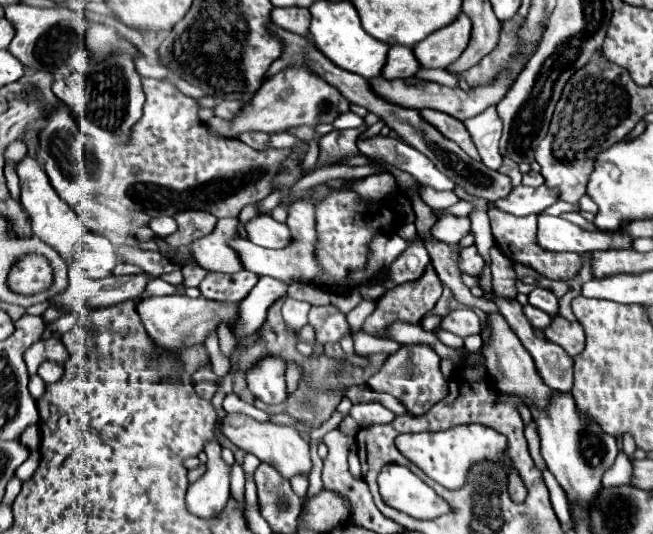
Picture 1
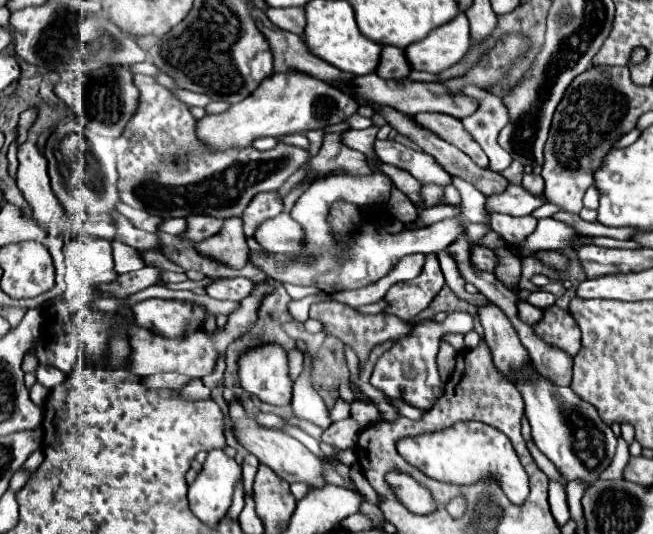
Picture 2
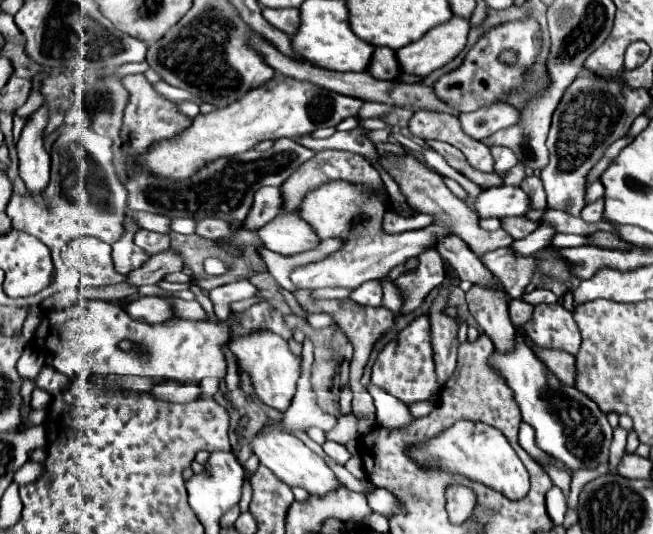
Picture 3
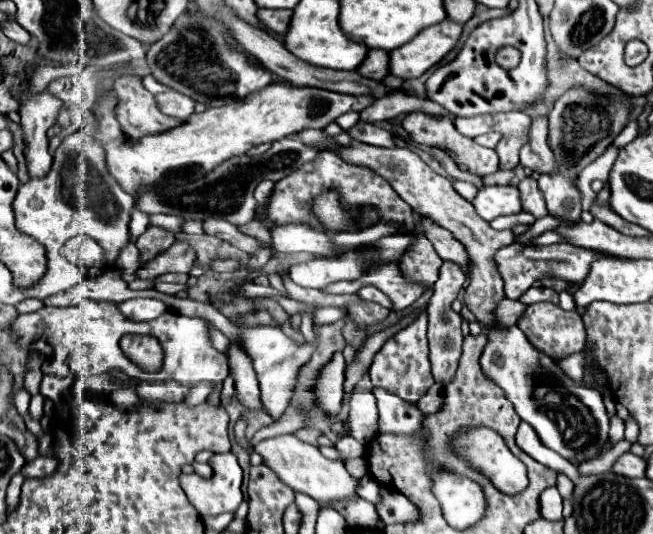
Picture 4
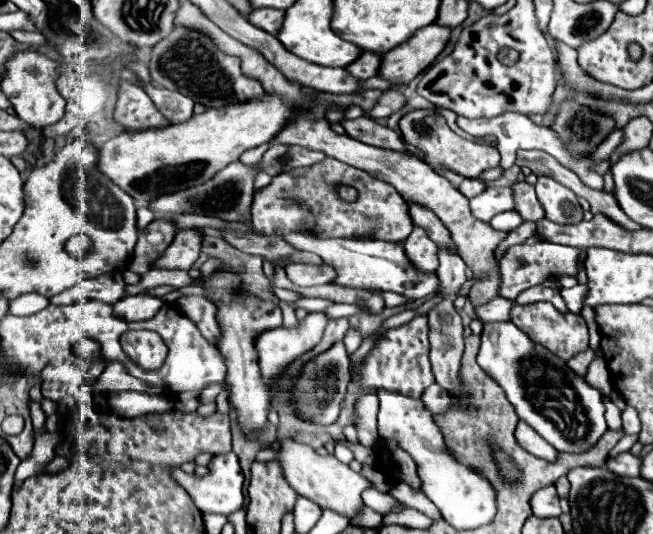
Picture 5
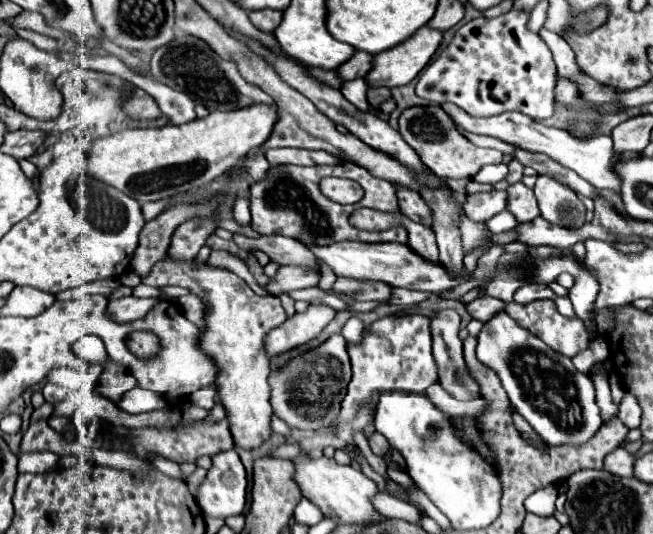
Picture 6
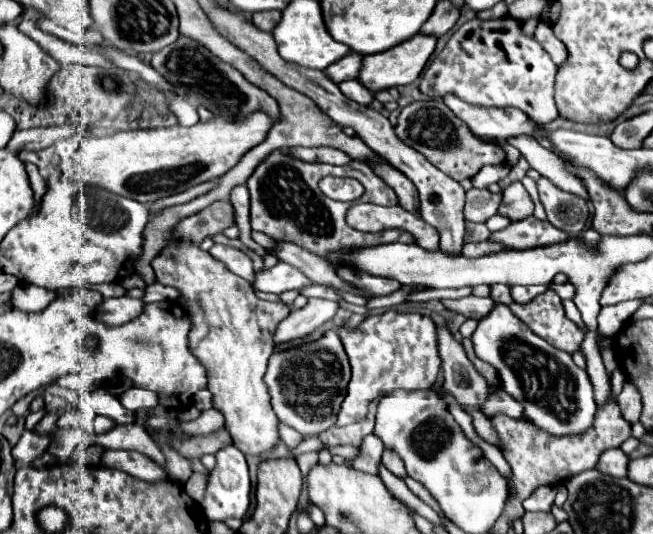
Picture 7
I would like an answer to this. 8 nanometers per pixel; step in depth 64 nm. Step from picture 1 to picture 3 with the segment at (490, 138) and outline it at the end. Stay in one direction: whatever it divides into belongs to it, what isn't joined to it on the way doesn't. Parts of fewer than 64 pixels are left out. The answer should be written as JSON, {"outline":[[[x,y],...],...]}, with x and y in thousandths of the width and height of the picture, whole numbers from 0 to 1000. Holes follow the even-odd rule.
{"outline":[[[757,191],[750,199],[732,202],[726,210],[708,213],[704,228],[708,228],[708,240],[717,255],[723,255],[726,262],[741,262],[750,251],[790,232],[793,206],[775,191]],[[750,273],[750,288],[757,292],[757,318],[766,326],[781,318],[793,303],[787,285],[778,277],[769,277],[769,273]]]}

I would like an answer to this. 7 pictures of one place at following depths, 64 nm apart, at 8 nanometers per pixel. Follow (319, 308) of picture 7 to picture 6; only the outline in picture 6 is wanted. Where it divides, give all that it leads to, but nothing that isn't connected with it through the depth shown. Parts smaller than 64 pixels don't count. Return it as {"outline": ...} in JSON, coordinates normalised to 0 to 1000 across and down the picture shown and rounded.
{"outline":[[[472,573],[469,584],[450,588],[404,633],[407,667],[420,670],[481,637],[511,592],[515,581],[502,573]]]}

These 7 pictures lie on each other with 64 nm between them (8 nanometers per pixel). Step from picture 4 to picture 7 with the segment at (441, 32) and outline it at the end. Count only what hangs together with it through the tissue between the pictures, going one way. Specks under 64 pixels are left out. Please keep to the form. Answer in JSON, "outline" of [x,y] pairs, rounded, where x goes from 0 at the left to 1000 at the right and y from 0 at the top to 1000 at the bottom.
{"outline":[[[637,64],[631,67],[628,75],[622,75],[619,82],[609,82],[606,90],[597,90],[591,97],[582,97],[582,101],[570,101],[570,105],[557,105],[557,120],[554,120],[554,131],[551,131],[551,142],[548,150],[567,169],[567,172],[579,172],[579,169],[588,169],[588,165],[600,165],[600,161],[616,161],[616,157],[628,157],[634,154],[646,127],[652,124],[658,101],[665,97],[668,90],[668,67],[652,67],[652,64]]]}

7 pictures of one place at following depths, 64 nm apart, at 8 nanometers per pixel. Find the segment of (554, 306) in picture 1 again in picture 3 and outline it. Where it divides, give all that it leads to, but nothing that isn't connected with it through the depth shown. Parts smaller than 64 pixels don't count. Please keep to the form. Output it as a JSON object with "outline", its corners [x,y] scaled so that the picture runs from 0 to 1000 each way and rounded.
{"outline":[[[815,543],[815,547],[802,551],[799,562],[809,569],[830,569],[830,566],[851,566],[851,554],[836,543]]]}

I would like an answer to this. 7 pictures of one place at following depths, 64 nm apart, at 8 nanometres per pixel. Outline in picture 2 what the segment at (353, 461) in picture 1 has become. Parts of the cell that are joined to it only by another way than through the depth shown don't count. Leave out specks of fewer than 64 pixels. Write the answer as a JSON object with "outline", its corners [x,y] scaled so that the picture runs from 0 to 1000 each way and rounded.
{"outline":[[[538,880],[536,893],[548,914],[550,921],[559,929],[565,940],[579,946],[579,925],[576,925],[574,918],[567,910],[557,888],[554,888],[551,880]]]}

